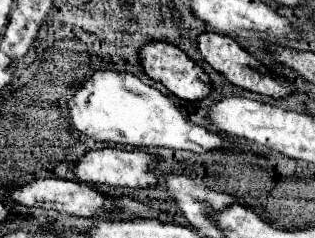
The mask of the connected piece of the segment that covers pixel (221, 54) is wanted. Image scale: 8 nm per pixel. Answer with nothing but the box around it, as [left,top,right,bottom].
[198,31,294,99]

